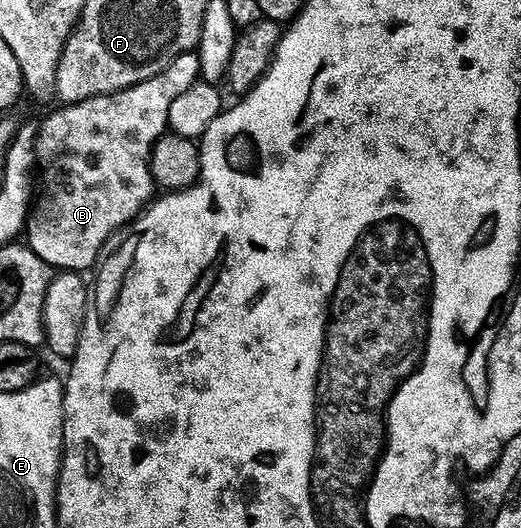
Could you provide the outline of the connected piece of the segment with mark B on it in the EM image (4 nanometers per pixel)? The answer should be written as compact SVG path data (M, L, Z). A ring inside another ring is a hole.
M193 52L173 60L158 76L150 76L130 88L102 98L91 98L92 110L86 101L74 102L50 113L37 129L35 140L42 184L30 206L26 223L26 245L46 264L57 271L88 272L97 265L104 241L119 226L127 227L154 198L154 183L149 166L153 147L169 129L168 113L174 100L200 78L200 56Z

